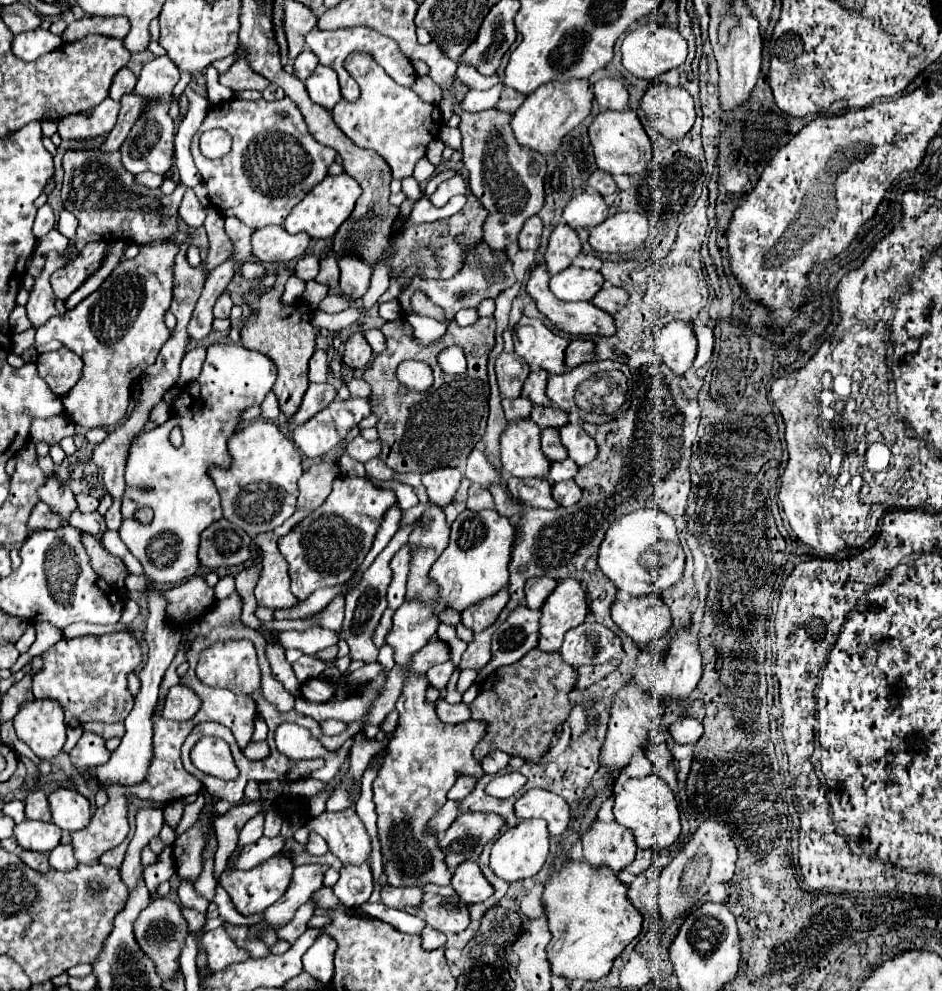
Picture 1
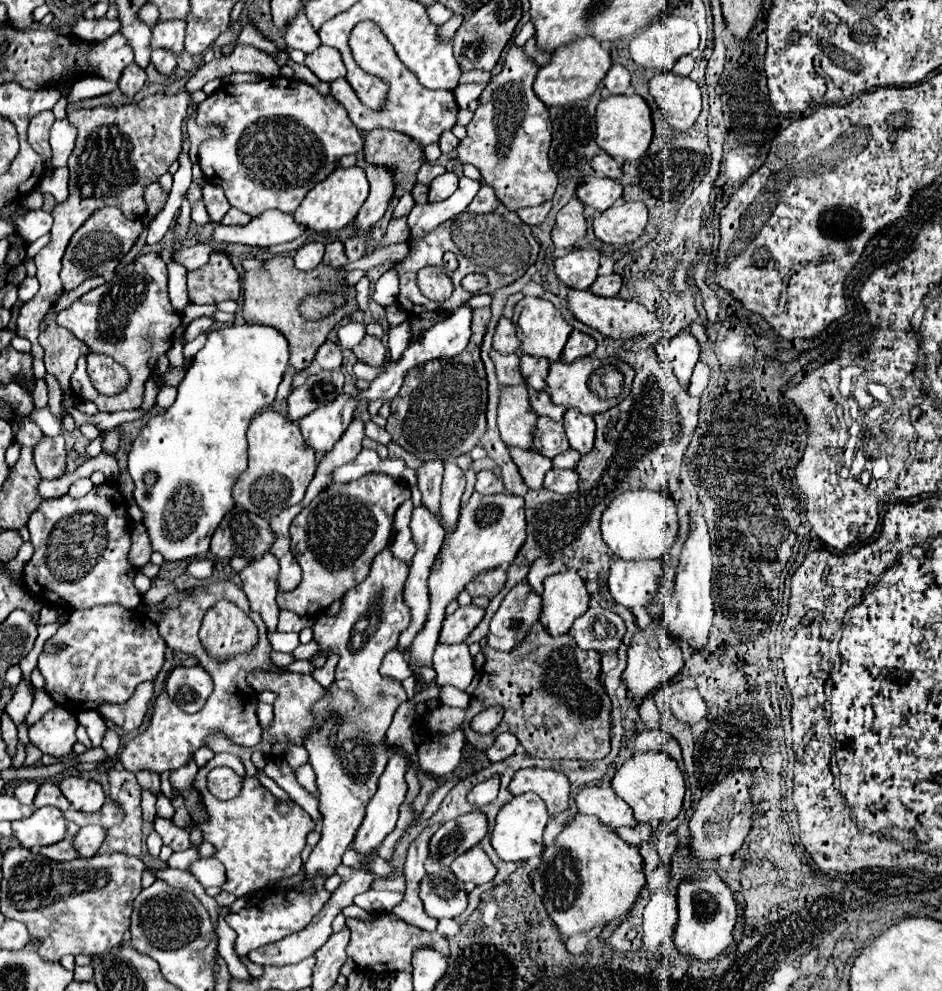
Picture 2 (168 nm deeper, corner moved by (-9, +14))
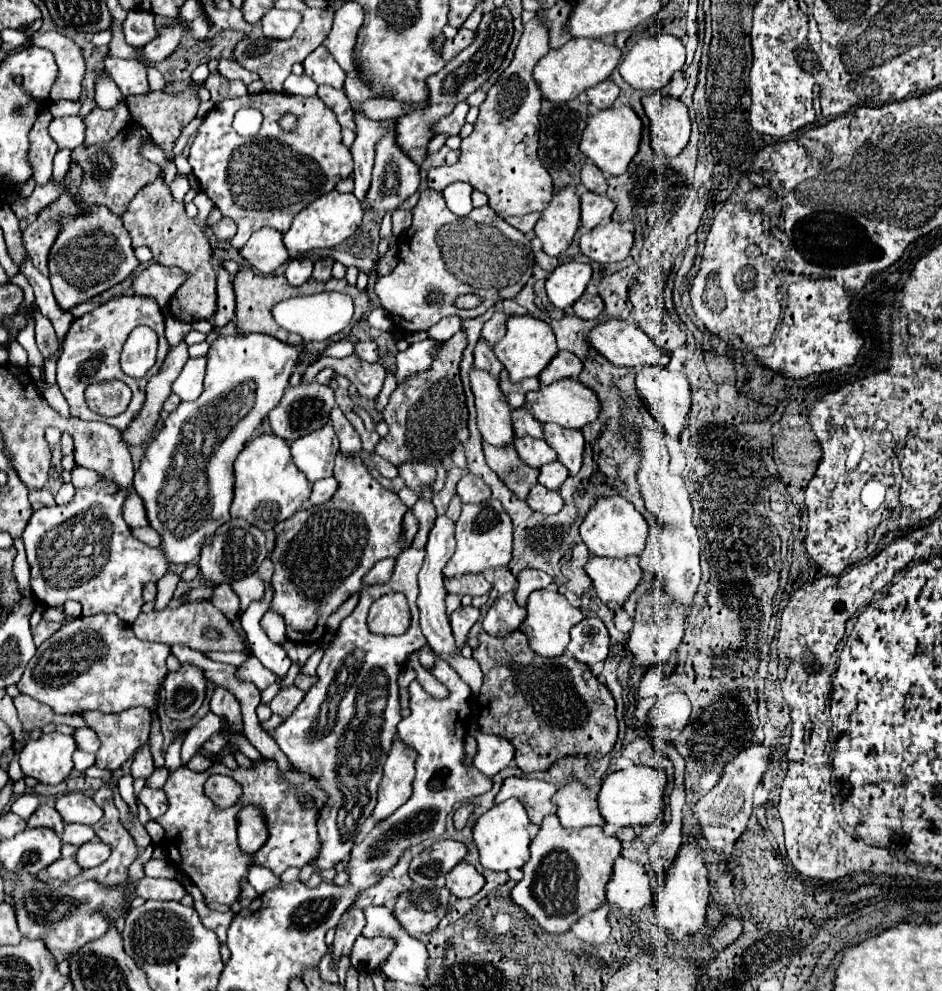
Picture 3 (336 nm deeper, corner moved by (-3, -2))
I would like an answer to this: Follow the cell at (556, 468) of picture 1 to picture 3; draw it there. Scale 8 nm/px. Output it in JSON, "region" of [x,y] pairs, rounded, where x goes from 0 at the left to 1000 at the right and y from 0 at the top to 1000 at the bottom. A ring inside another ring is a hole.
{"region":[[[585,466],[585,468],[579,468],[572,472],[572,488],[576,488],[579,492],[583,494],[591,494],[600,482],[602,482],[602,472],[596,468],[596,466]]]}

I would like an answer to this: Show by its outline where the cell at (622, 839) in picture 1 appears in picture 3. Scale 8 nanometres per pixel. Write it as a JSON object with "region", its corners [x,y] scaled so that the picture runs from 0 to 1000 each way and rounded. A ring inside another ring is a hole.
{"region":[[[602,785],[602,789],[591,795],[587,809],[591,811],[591,823],[600,836],[640,834],[642,829],[634,815],[634,801],[613,785]]]}

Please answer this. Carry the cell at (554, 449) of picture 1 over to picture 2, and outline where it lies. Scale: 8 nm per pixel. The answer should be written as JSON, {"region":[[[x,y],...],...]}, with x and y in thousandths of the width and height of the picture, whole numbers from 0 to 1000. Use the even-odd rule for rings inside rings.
{"region":[[[574,420],[568,430],[568,454],[572,454],[576,460],[583,460],[583,462],[604,454],[598,428],[581,420]]]}

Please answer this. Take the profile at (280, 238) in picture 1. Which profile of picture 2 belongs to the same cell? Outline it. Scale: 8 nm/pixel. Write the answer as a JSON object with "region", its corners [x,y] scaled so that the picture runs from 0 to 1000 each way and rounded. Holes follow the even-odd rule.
{"region":[[[283,212],[269,220],[262,228],[228,228],[224,240],[228,244],[254,244],[266,248],[292,248],[300,244],[309,244],[324,236],[326,230],[313,226],[309,216],[300,216],[296,212]]]}

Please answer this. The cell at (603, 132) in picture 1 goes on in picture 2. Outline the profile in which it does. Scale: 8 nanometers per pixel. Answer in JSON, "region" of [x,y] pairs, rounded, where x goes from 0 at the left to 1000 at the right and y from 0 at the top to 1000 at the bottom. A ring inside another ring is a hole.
{"region":[[[676,95],[646,97],[646,99],[638,101],[634,105],[632,123],[634,123],[634,145],[644,155],[649,155],[651,159],[678,161],[687,153],[687,149],[691,145],[691,139],[693,139],[691,113],[689,113],[687,103]]]}

